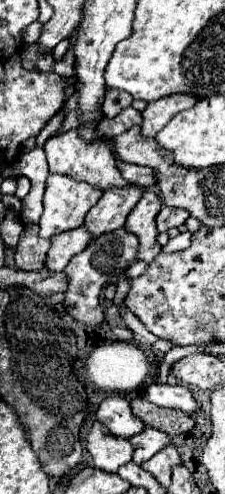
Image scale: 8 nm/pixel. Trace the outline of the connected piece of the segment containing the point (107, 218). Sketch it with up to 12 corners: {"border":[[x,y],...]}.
{"border":[[106,190],[86,222],[92,236],[122,228],[144,190]]}

